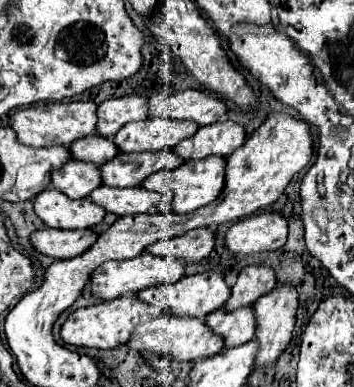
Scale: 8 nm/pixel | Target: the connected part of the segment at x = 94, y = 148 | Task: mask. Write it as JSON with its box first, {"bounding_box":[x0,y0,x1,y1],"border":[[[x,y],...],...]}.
{"bounding_box":[71,135,119,165],"border":[[[101,135],[83,137],[83,139],[73,141],[73,145],[71,145],[73,159],[89,161],[95,165],[103,165],[103,163],[111,161],[117,153],[119,153],[119,149],[115,147],[115,143],[107,137],[101,137]]]}

